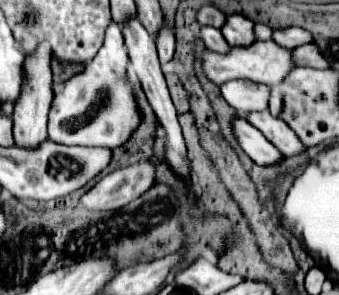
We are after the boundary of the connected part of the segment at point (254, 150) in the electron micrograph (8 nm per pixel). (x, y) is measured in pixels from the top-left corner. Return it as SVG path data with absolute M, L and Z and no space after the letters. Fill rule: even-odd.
M235 118L233 120L233 128L237 134L237 140L241 144L241 148L251 156L251 160L259 166L273 166L277 162L281 162L285 156L255 128L251 126L247 120L243 118Z

